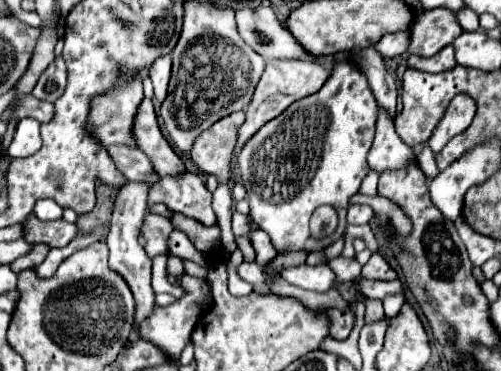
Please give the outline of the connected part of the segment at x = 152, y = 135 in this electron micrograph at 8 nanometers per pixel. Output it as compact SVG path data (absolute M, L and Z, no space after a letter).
M145 97L141 103L141 109L137 113L137 145L141 151L149 155L155 169L161 173L161 177L177 179L185 175L185 165L179 159L179 155L173 151L169 141L163 137L157 115L153 109L153 101Z

